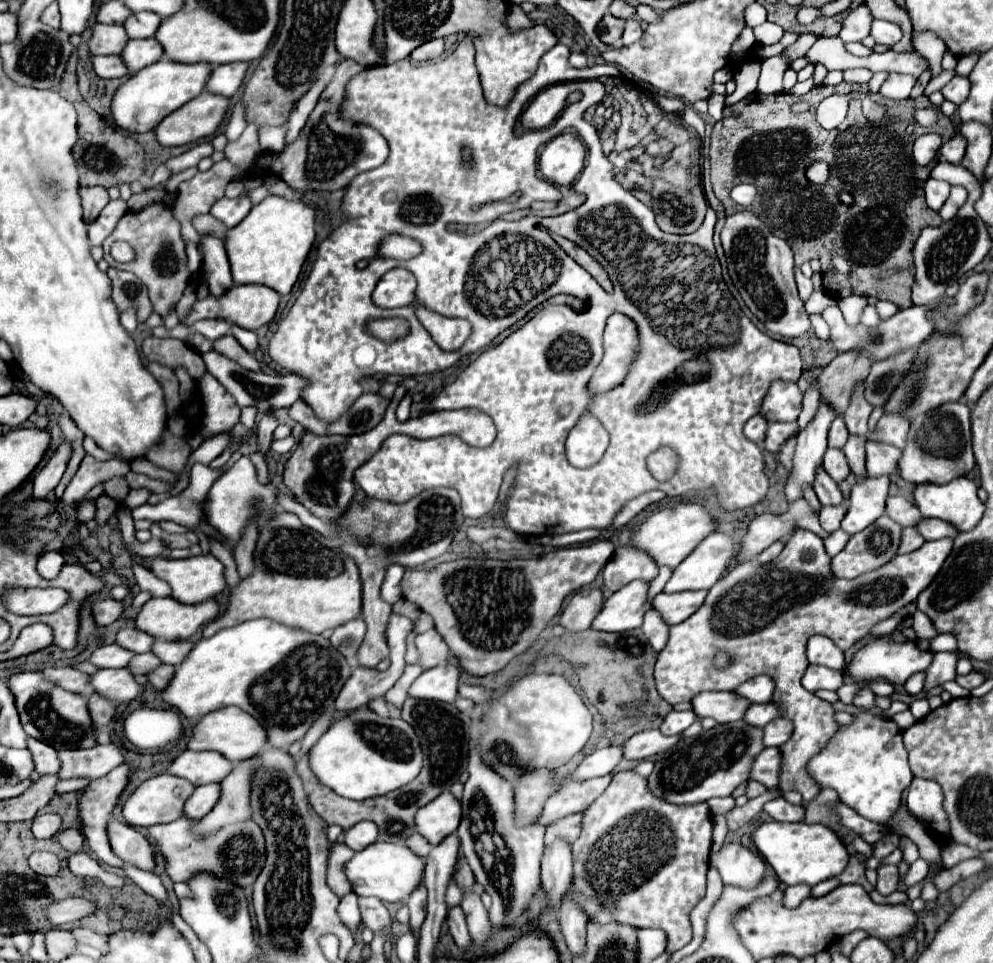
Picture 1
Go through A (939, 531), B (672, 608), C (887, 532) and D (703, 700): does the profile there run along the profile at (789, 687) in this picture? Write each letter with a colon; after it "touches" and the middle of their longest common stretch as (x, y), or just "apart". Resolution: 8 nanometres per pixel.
A: touches (940, 538)
B: touches (693, 613)
C: touches (861, 573)
D: touches (711, 690)

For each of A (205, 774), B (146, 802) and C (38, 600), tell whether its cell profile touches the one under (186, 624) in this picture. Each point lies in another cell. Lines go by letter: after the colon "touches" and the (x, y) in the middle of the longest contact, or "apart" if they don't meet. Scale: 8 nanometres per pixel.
A: apart
B: apart
C: apart

